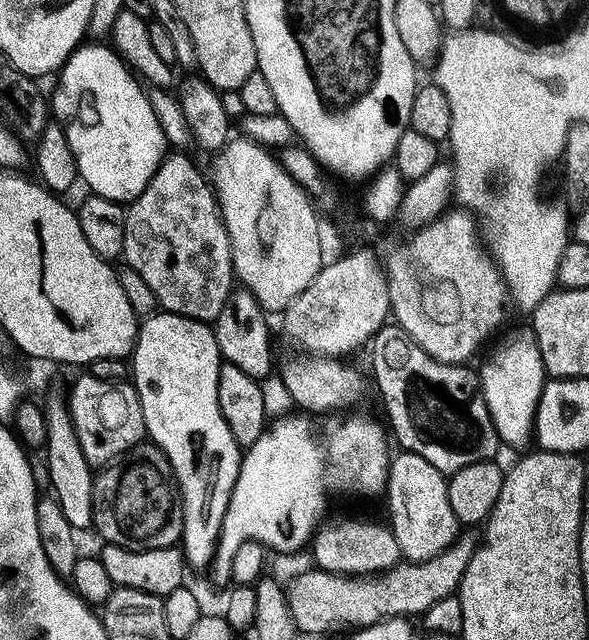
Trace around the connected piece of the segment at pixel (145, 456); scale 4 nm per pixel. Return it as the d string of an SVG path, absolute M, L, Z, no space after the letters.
M132 446L126 454L96 471L93 479L92 529L110 546L154 550L177 546L183 532L181 489L171 485L167 456L157 446Z

